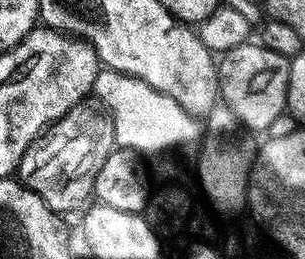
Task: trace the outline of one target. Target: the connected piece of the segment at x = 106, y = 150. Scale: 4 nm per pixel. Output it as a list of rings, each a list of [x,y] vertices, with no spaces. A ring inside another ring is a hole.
[[[86,107],[73,108],[46,129],[18,164],[16,176],[21,184],[59,214],[67,214],[73,208],[81,209],[87,203],[85,200],[93,197],[96,174],[100,174],[104,162],[108,162],[116,150],[114,127],[109,115],[97,107]]]

